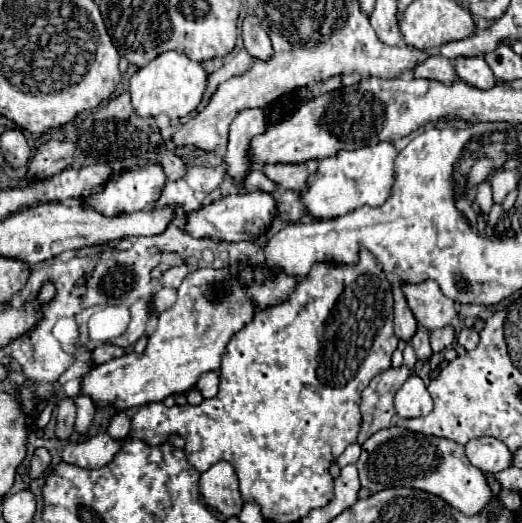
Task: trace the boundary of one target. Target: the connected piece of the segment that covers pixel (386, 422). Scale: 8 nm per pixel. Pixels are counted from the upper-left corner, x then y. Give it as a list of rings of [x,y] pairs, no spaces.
[[[401,365],[389,367],[373,377],[373,381],[361,395],[361,431],[357,443],[365,443],[373,433],[391,425],[391,419],[395,419],[393,397],[401,389],[401,385],[415,373],[415,369]]]

